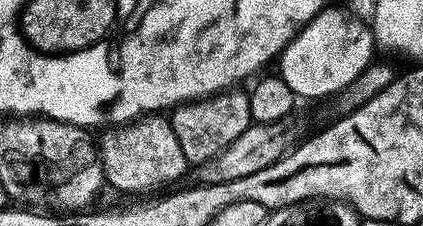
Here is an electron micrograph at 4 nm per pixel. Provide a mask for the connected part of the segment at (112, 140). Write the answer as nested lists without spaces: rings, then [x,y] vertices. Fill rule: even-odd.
[[[148,114],[125,124],[108,127],[104,132],[107,133],[99,140],[99,152],[97,148],[97,164],[104,181],[123,192],[143,192],[154,184],[167,184],[189,170],[185,154],[181,154],[181,146],[177,143],[177,136],[173,134],[173,126],[164,115]]]

